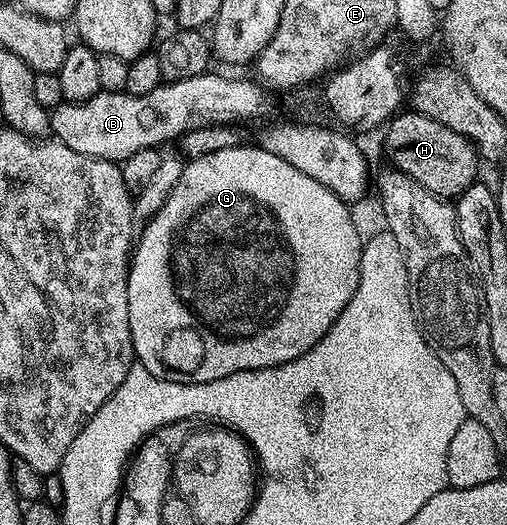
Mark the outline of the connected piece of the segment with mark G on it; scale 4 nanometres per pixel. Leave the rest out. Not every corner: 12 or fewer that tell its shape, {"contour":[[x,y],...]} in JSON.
{"contour":[[260,145],[189,159],[136,236],[136,362],[289,363],[363,235]]}

